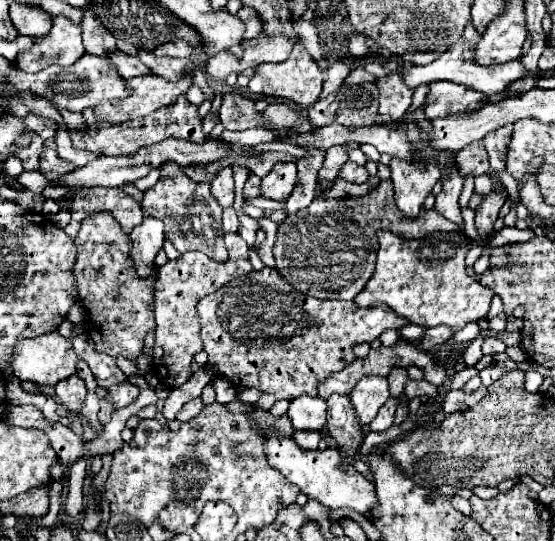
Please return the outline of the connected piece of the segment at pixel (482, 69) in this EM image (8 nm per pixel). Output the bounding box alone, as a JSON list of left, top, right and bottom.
[401,24,525,96]

